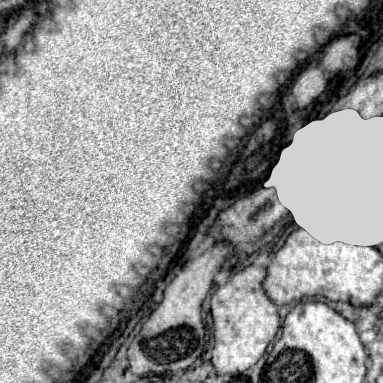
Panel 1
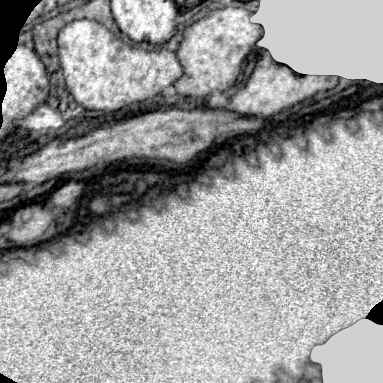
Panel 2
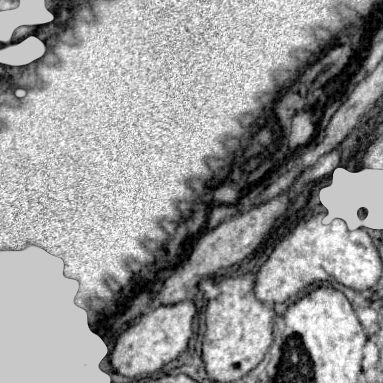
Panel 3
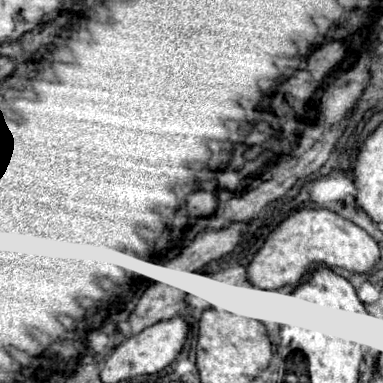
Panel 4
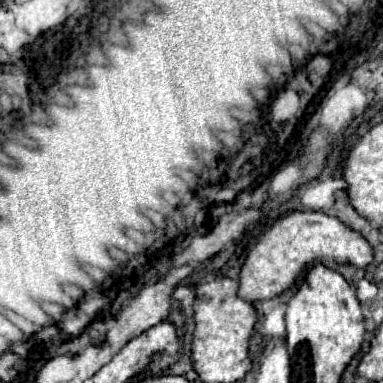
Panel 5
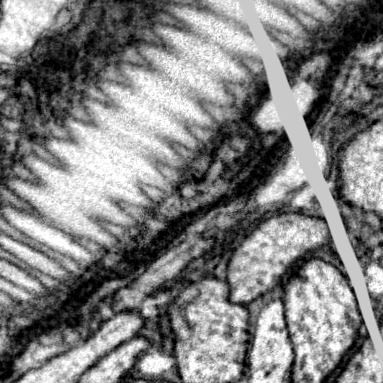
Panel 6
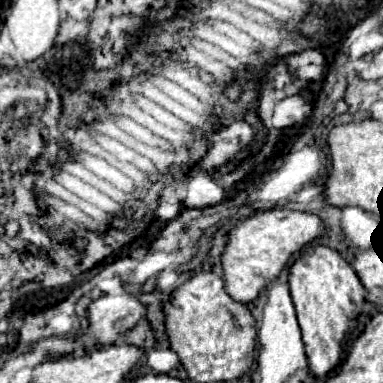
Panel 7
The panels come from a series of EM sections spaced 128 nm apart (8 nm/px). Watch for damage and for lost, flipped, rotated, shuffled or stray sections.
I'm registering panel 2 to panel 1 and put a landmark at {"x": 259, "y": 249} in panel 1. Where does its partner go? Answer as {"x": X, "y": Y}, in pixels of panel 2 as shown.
{"x": 160, "y": 109}

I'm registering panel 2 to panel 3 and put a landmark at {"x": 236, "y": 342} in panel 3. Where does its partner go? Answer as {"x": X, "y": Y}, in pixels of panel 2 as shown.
{"x": 226, "y": 38}

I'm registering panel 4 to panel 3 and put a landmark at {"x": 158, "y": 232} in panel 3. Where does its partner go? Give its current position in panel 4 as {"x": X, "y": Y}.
{"x": 160, "y": 223}

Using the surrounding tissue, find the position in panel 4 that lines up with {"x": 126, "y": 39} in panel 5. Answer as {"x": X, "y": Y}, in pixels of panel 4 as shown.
{"x": 127, "y": 31}

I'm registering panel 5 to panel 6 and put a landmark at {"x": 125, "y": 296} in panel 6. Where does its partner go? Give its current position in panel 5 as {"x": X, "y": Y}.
{"x": 134, "y": 292}

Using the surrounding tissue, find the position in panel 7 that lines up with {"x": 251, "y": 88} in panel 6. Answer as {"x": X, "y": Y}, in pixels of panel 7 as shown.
{"x": 261, "y": 84}

